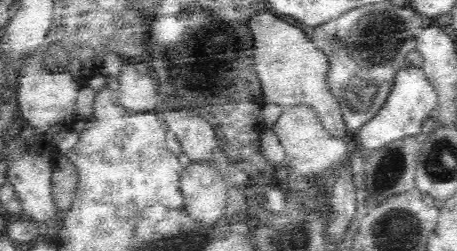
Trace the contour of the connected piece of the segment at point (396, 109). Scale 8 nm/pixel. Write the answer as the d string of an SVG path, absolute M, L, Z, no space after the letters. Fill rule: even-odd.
M420 66L400 68L394 76L394 86L390 90L390 96L380 108L380 112L358 130L364 152L370 154L378 148L384 148L386 144L394 144L396 140L402 140L404 136L422 136L422 124L426 118L434 116L436 104L438 104L438 94L430 84L430 80L426 78L424 70Z

